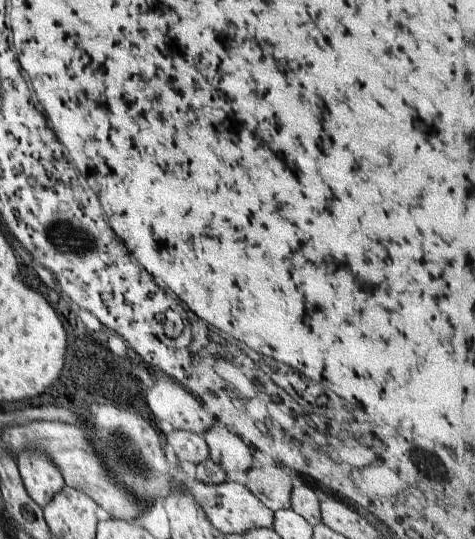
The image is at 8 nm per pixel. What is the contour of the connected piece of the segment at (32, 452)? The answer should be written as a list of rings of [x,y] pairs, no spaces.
[[[25,449],[16,458],[25,489],[42,508],[66,485],[59,467],[39,449]]]

